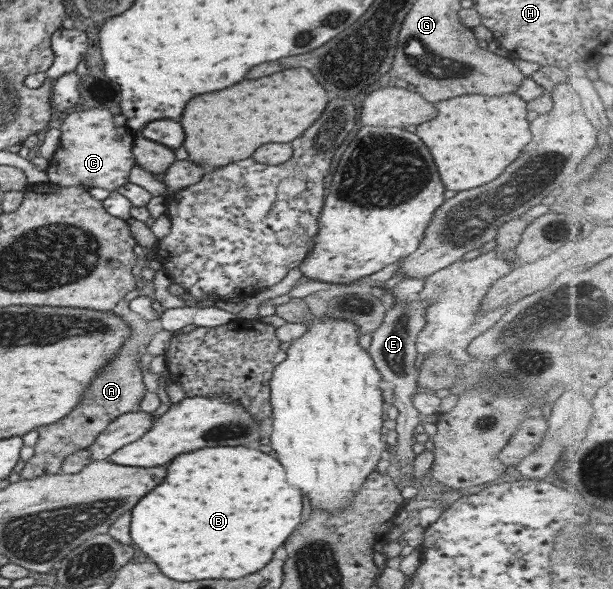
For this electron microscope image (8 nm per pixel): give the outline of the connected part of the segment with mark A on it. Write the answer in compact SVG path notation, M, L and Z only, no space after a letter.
M124 340L119 349L116 349L116 356L104 364L86 390L82 393L82 398L72 411L66 414L64 419L38 427L38 439L33 446L33 455L26 460L19 473L19 479L25 480L43 476L44 474L61 473L60 465L64 458L74 451L88 447L96 436L116 417L124 413L136 413L139 410L140 398L146 386L142 382L143 368L137 367L138 357L136 348L132 348L129 340Z

